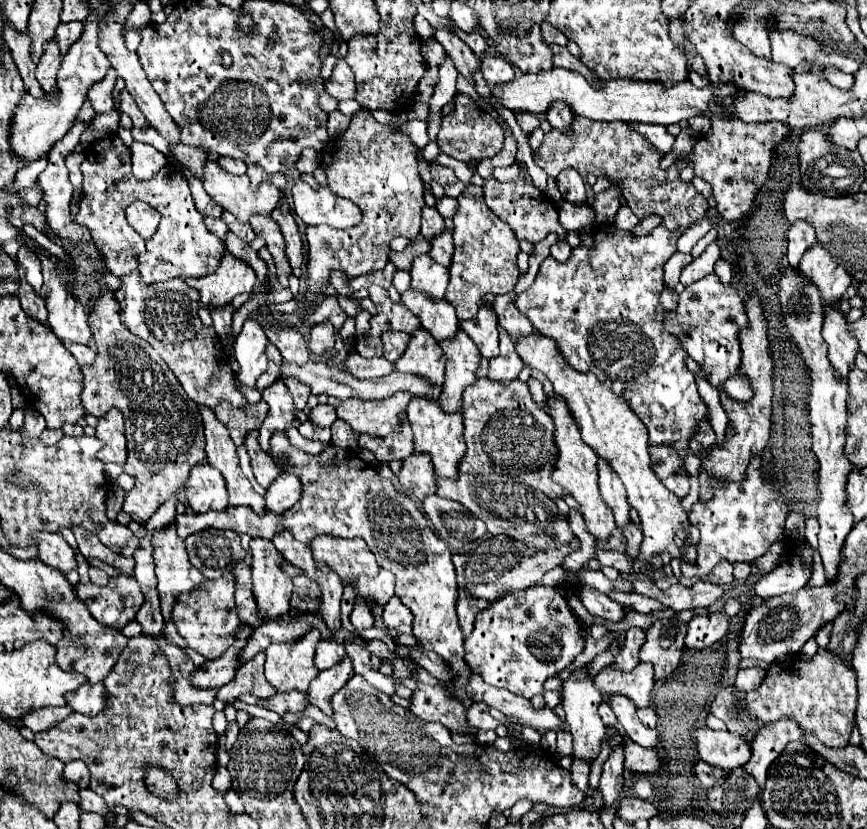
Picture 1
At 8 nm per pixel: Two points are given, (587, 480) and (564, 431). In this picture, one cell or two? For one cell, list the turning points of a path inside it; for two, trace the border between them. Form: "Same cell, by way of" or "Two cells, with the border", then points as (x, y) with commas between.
Same cell, by way of (584, 473)

